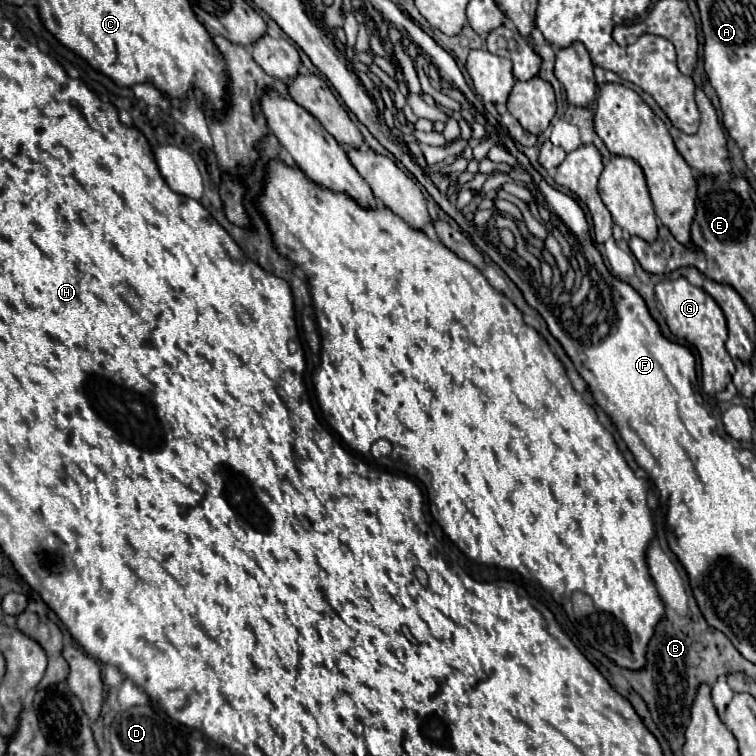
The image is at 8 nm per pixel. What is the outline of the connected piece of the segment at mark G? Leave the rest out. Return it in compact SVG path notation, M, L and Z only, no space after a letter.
M685 278L677 280L661 280L655 286L655 296L663 306L665 312L665 322L671 330L673 336L687 340L693 344L701 356L701 366L703 366L703 392L713 396L731 382L733 376L733 360L725 350L725 340L727 340L727 324L721 308L717 302L705 294L701 288L689 284Z

